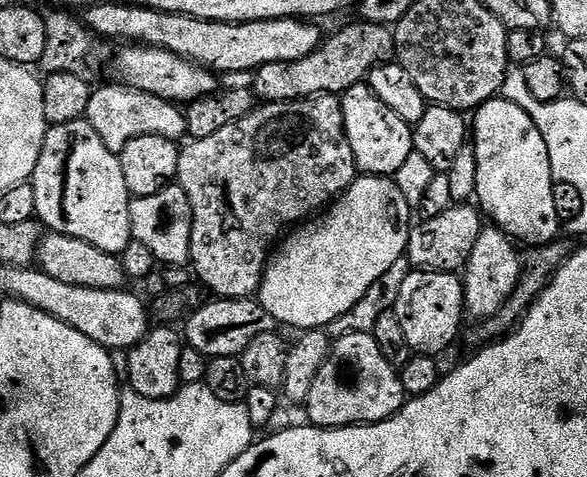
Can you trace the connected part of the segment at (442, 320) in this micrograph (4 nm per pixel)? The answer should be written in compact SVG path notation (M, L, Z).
M415 269L402 284L393 312L405 330L405 343L409 343L412 354L440 355L458 339L459 328L465 322L463 282L453 273Z

